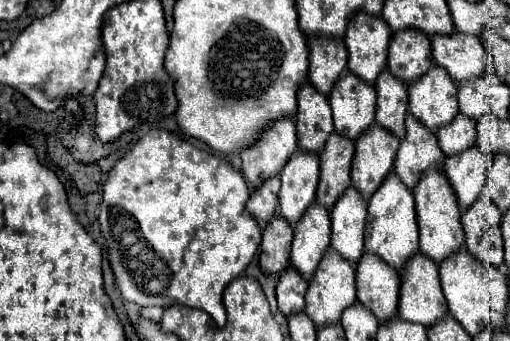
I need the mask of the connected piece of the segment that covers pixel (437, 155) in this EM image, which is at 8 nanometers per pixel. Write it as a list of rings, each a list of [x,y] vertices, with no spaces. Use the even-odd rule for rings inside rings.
[[[410,112],[406,116],[406,136],[400,140],[394,170],[408,188],[414,188],[420,174],[428,168],[440,168],[444,154],[434,132],[422,126]]]

